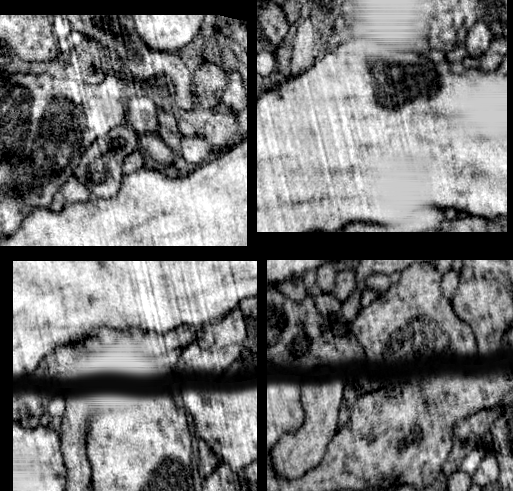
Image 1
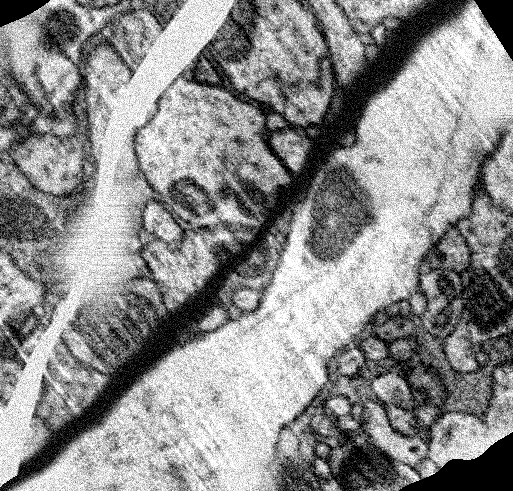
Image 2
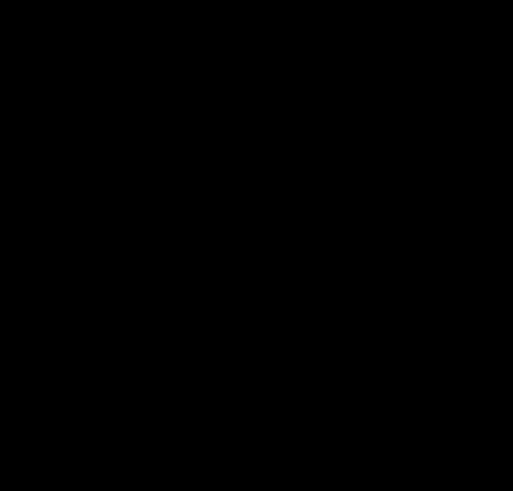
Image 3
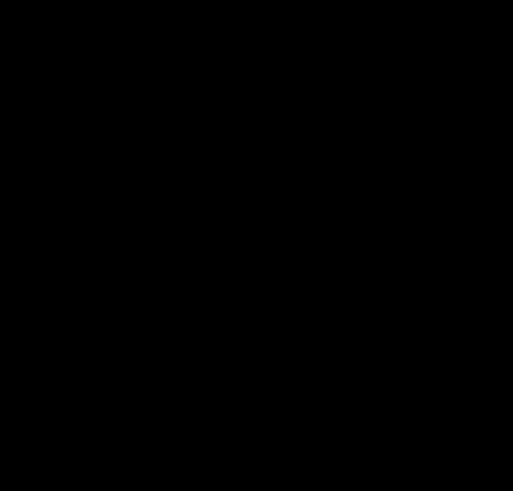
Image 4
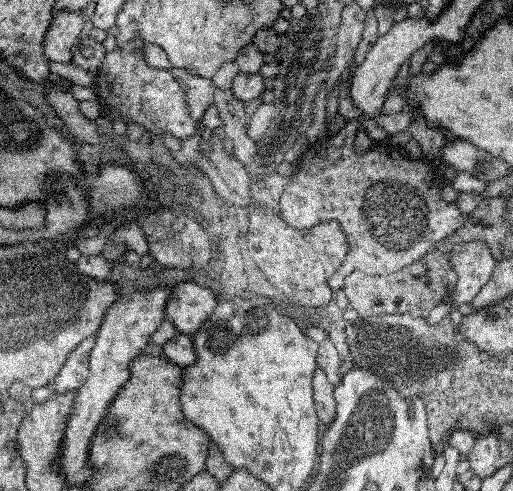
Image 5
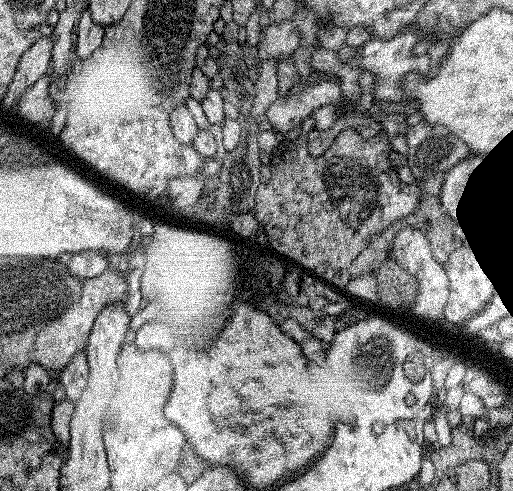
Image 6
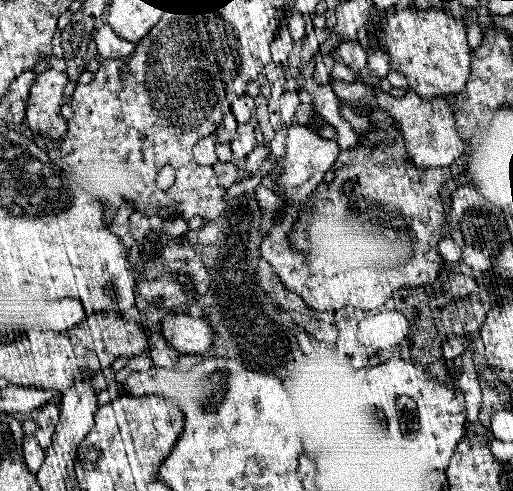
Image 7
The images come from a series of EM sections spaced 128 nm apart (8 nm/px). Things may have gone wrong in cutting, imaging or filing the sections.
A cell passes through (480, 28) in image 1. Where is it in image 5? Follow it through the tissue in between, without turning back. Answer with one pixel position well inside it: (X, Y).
(370, 85)

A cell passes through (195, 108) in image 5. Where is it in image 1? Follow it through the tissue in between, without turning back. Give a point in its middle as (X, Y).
(141, 113)

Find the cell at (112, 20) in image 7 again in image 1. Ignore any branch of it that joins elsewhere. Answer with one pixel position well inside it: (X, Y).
(166, 19)

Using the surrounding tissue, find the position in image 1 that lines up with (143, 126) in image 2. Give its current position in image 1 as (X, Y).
(287, 445)

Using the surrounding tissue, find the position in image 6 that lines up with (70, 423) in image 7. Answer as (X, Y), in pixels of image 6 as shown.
(94, 387)

